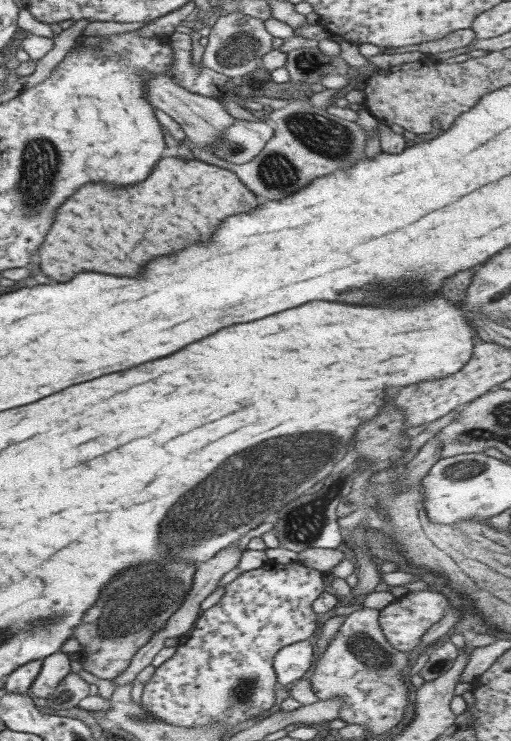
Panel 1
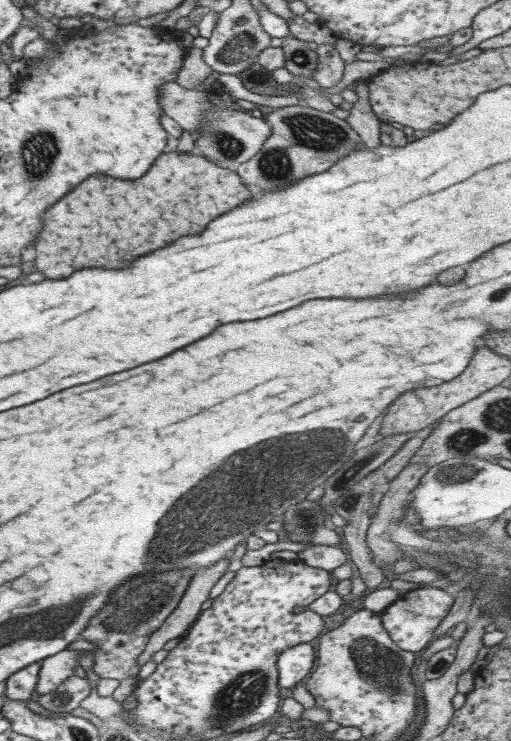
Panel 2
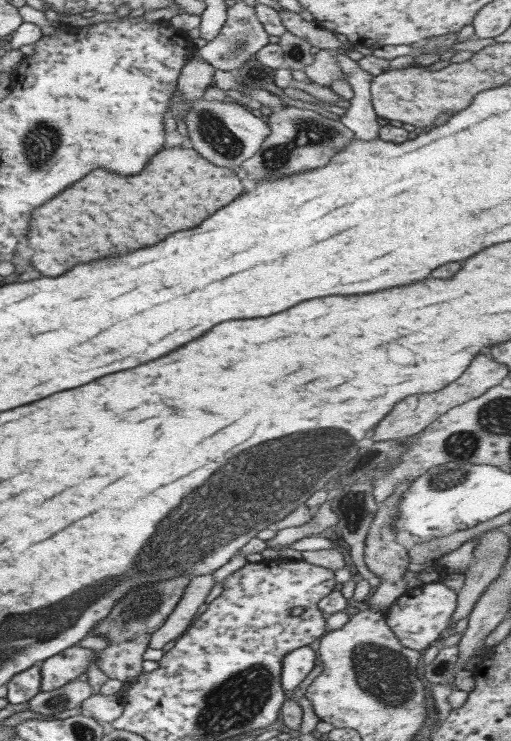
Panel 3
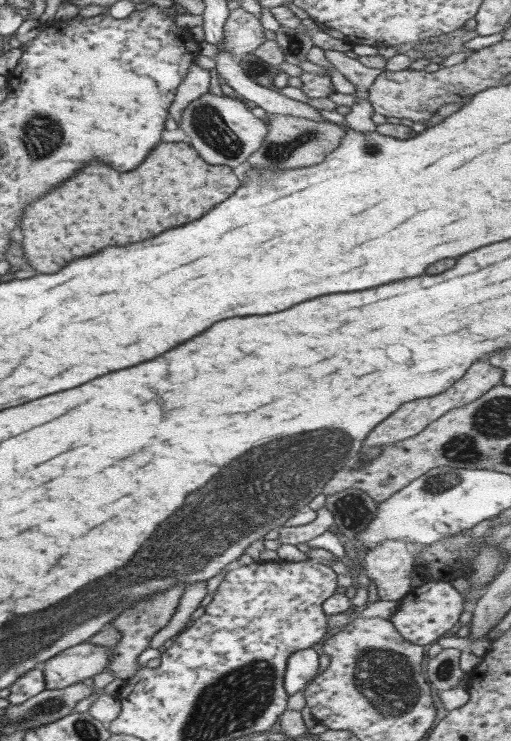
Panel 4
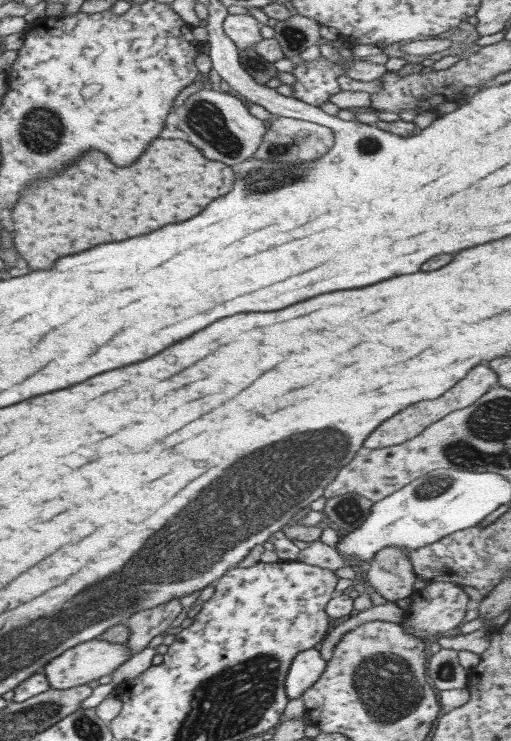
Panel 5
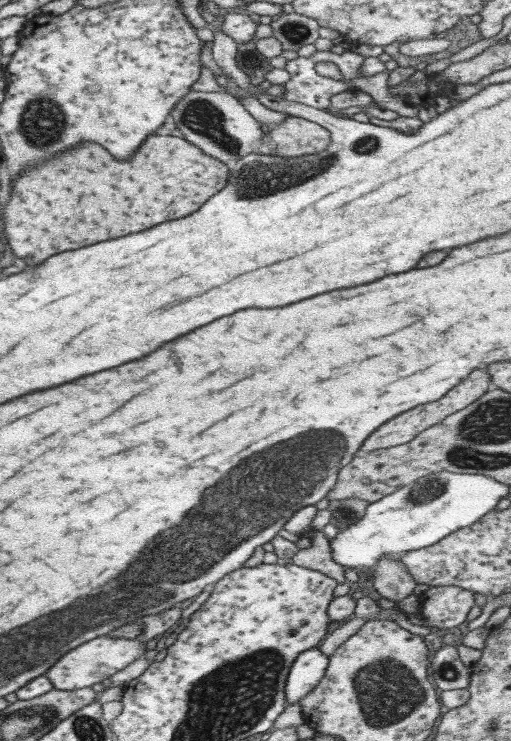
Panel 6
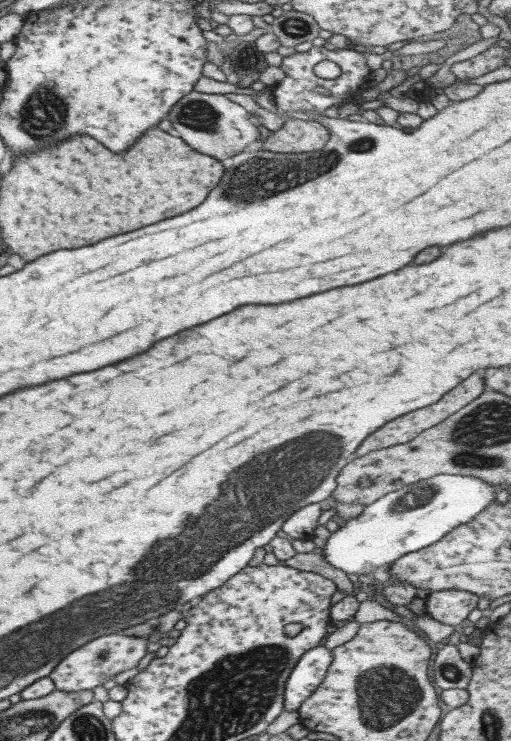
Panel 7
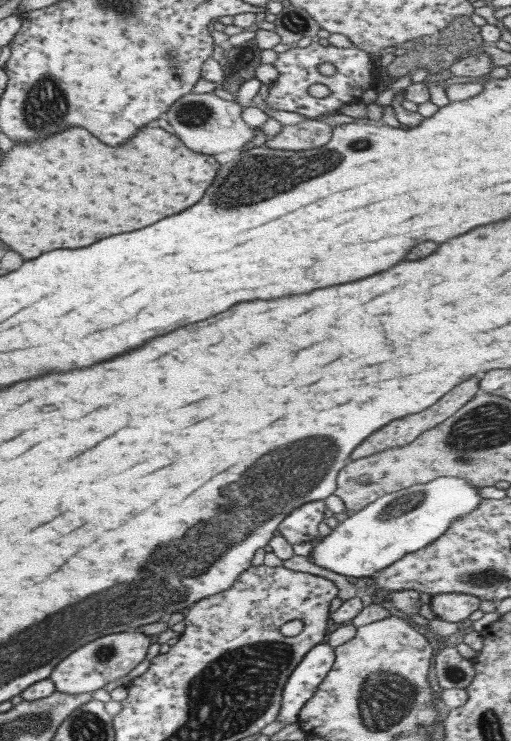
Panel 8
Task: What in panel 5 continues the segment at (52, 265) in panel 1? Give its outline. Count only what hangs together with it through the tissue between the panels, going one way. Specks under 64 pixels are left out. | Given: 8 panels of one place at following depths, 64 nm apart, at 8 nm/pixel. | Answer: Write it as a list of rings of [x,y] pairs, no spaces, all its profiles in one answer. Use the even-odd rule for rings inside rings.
[[[155,138],[131,166],[113,166],[101,152],[85,152],[59,174],[29,184],[10,210],[12,246],[25,260],[29,269],[51,268],[53,262],[69,252],[87,250],[103,242],[119,242],[131,236],[141,236],[165,224],[181,222],[205,208],[211,200],[224,195],[234,183],[230,166],[206,159],[191,143],[175,138]]]

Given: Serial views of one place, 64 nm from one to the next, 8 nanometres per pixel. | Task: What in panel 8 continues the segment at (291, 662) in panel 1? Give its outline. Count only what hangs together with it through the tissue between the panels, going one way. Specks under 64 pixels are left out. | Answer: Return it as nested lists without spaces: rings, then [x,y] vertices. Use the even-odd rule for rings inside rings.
[[[319,643],[310,648],[295,665],[282,688],[280,707],[274,720],[284,724],[296,722],[298,712],[322,683],[334,661],[334,648]]]

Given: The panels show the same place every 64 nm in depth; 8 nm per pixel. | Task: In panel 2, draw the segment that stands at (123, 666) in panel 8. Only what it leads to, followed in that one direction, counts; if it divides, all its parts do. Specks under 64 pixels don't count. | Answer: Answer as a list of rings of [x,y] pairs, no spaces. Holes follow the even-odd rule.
[[[65,648],[40,660],[34,696],[55,690],[66,678],[73,676],[73,671],[78,666],[77,656],[79,656],[78,650]]]

